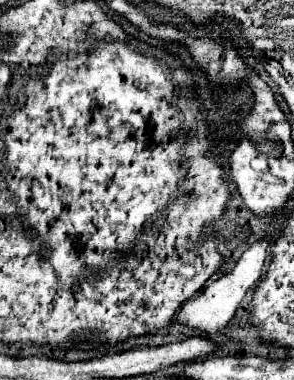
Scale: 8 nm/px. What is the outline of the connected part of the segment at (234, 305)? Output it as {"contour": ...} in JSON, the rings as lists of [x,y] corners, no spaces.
{"contour":[[[264,237],[260,241],[256,241],[252,247],[248,247],[242,255],[242,259],[238,261],[238,265],[230,271],[230,273],[224,273],[222,277],[218,277],[216,281],[208,283],[204,287],[204,291],[200,291],[198,295],[194,295],[192,299],[188,299],[180,313],[176,315],[176,321],[182,323],[182,325],[188,325],[192,329],[200,329],[202,333],[216,333],[220,329],[224,329],[228,325],[228,321],[234,317],[240,301],[244,299],[246,291],[260,279],[260,271],[262,271],[262,265],[264,265],[264,259],[266,259],[266,249],[270,245],[270,237]]]}

